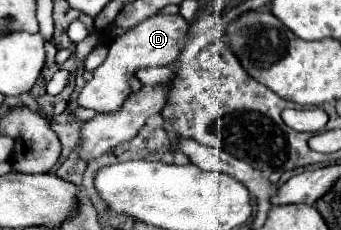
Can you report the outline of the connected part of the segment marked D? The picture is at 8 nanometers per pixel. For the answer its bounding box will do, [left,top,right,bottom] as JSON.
[78,16,188,112]

